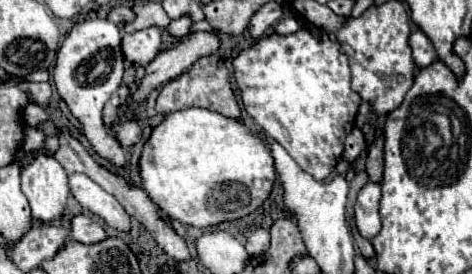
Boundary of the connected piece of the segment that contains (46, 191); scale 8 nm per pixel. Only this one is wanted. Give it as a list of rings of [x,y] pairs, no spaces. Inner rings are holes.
[[[31,151],[33,159],[21,169],[21,191],[25,193],[35,219],[53,221],[65,213],[69,183],[63,165],[41,151]]]

